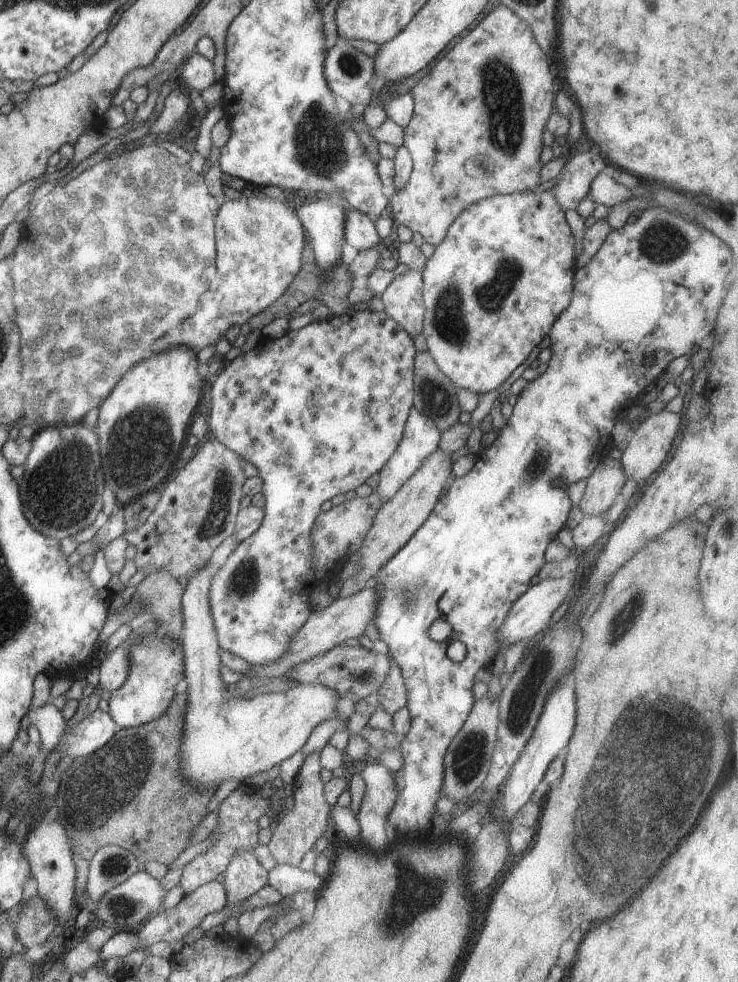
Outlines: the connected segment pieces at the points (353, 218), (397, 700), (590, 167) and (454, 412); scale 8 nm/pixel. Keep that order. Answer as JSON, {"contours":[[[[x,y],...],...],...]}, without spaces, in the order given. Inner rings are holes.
{"contours":[[[[349,209],[345,214],[344,234],[345,242],[359,251],[368,250],[382,242],[374,218],[354,209]]],[[[391,658],[391,671],[384,684],[378,689],[379,707],[393,715],[398,709],[407,706],[407,690],[400,667]]],[[[592,145],[590,150],[579,148],[571,154],[567,165],[561,170],[558,184],[552,188],[557,203],[564,211],[576,210],[589,192],[592,180],[606,171],[608,165],[607,158],[596,145]]],[[[418,351],[414,361],[413,406],[429,416],[441,430],[458,423],[461,406],[457,388],[438,368],[428,351]]]]}

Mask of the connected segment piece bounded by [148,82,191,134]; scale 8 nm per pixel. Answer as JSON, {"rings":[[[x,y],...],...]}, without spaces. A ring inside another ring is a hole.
{"rings":[[[176,82],[174,89],[165,99],[162,113],[148,128],[148,134],[168,134],[185,118],[189,105],[189,98],[180,92]]]}

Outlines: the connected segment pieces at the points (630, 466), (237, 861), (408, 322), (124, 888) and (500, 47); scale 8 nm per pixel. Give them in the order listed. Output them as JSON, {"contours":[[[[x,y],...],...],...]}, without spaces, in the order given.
{"contours":[[[[663,409],[658,414],[651,414],[648,417],[643,416],[634,425],[634,435],[623,451],[620,460],[627,480],[634,480],[637,483],[644,482],[666,462],[666,456],[668,456],[668,452],[672,448],[672,442],[674,442],[678,430],[680,430],[680,424],[682,424],[680,414]]],[[[240,851],[234,855],[233,861],[223,875],[222,882],[226,889],[228,906],[245,901],[269,884],[268,871],[259,866],[252,851]]],[[[410,269],[398,275],[381,294],[384,312],[392,317],[413,338],[421,334],[425,306],[423,301],[423,276]]],[[[136,871],[128,880],[114,886],[97,900],[96,918],[108,926],[119,928],[135,928],[146,920],[152,912],[158,910],[164,902],[164,896],[168,893],[163,889],[160,881],[149,875],[146,871]]],[[[498,5],[492,11],[480,20],[476,28],[472,28],[454,48],[450,48],[438,62],[436,66],[426,74],[412,88],[412,96],[415,102],[413,117],[410,122],[403,128],[403,145],[410,151],[412,155],[413,169],[406,183],[406,186],[398,192],[389,192],[388,212],[395,222],[396,226],[404,224],[412,230],[421,234],[428,244],[438,246],[444,238],[448,227],[456,220],[456,217],[471,205],[480,199],[490,198],[499,194],[525,193],[538,189],[541,184],[541,170],[544,164],[540,161],[540,153],[542,152],[543,130],[548,122],[550,115],[554,112],[555,92],[558,89],[555,85],[556,79],[550,72],[546,54],[540,50],[540,46],[534,40],[534,34],[530,30],[530,26],[526,22],[522,22],[512,10],[508,10],[506,5]]]]}

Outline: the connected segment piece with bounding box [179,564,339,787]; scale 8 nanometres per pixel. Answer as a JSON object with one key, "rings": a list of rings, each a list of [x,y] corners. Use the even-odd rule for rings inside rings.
{"rings":[[[210,564],[194,571],[181,600],[185,624],[180,644],[183,678],[188,686],[179,771],[198,787],[218,787],[227,780],[236,780],[241,785],[255,774],[280,765],[303,748],[320,722],[339,715],[335,708],[339,694],[322,685],[300,683],[286,693],[249,697],[237,697],[227,691],[227,684],[220,677],[222,650],[209,603],[212,571]]]}

